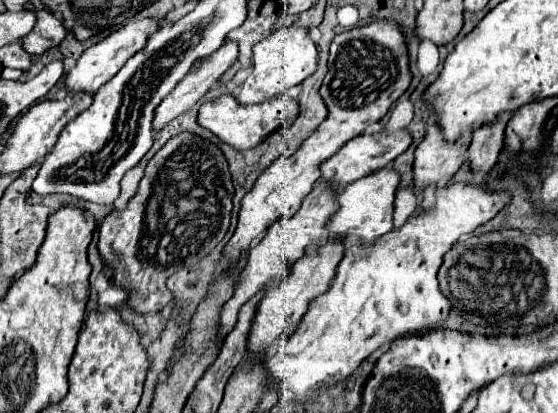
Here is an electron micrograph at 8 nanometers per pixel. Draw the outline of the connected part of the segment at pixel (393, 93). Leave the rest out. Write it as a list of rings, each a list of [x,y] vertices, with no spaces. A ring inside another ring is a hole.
[[[378,19],[356,29],[338,33],[330,45],[328,73],[322,81],[320,95],[328,107],[328,117],[320,127],[300,145],[290,157],[276,159],[256,179],[252,191],[242,199],[238,215],[238,227],[224,251],[224,269],[240,257],[244,257],[256,237],[266,233],[270,223],[280,217],[290,217],[300,207],[304,195],[308,195],[314,183],[320,179],[320,165],[330,159],[352,137],[362,135],[366,127],[378,123],[390,109],[390,105],[410,87],[412,71],[408,59],[408,47],[402,27],[392,19]]]

